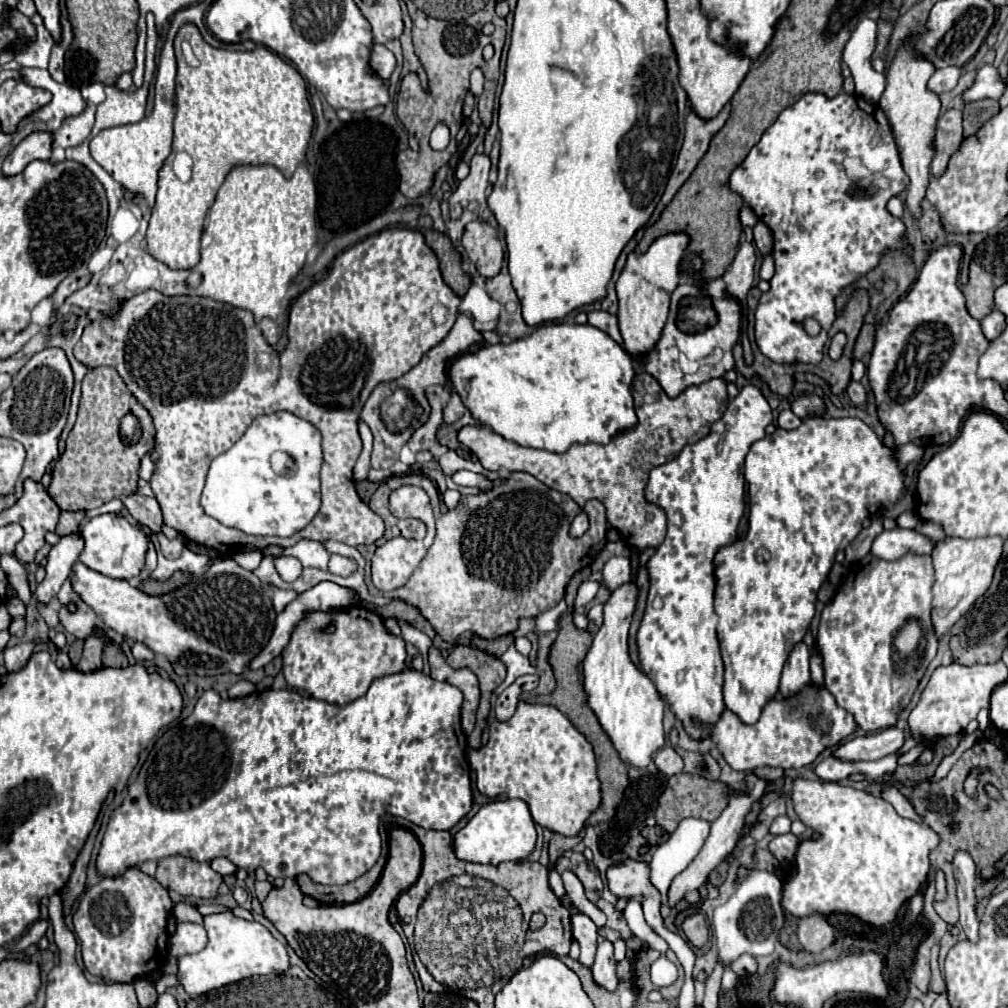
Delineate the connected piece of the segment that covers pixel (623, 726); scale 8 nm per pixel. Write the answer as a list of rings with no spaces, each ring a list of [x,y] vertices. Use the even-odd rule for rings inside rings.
[[[625,583],[615,589],[603,607],[603,625],[593,637],[593,645],[583,659],[583,689],[587,693],[587,705],[599,719],[603,731],[611,739],[623,763],[635,767],[647,767],[653,755],[665,745],[663,709],[655,685],[643,675],[629,659],[629,625],[637,603],[635,583]]]

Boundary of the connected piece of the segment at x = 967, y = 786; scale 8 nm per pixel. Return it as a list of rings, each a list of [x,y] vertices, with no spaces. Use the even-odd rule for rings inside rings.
[[[977,767],[977,769],[971,769],[971,771],[969,771],[969,775],[965,777],[963,789],[965,789],[965,795],[969,795],[971,799],[975,799],[975,797],[977,797],[977,785],[979,785],[977,775],[979,775],[979,773],[985,773],[985,771],[989,771],[989,769],[987,769],[987,767]]]

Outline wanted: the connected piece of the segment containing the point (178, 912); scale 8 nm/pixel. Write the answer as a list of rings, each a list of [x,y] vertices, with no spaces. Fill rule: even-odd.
[[[187,903],[175,905],[173,913],[175,913],[177,921],[195,921],[195,923],[203,923],[203,915],[201,915],[195,907],[191,907],[191,905],[187,905]]]

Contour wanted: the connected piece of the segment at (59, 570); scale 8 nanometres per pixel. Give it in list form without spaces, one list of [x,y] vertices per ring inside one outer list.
[[[79,533],[61,537],[61,541],[57,545],[53,545],[53,549],[47,557],[47,565],[45,565],[47,575],[45,575],[43,583],[39,583],[37,589],[33,591],[33,597],[37,603],[47,605],[57,595],[63,581],[67,581],[71,567],[79,559],[81,551],[83,551],[83,541],[81,541]]]

